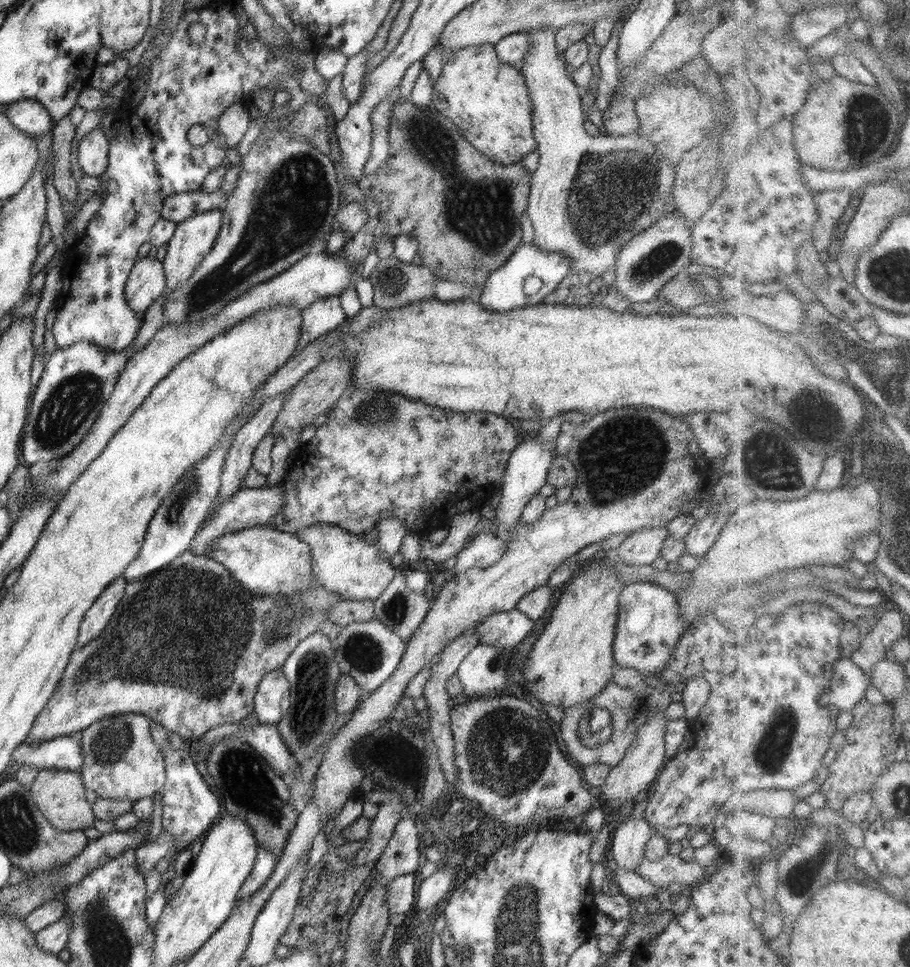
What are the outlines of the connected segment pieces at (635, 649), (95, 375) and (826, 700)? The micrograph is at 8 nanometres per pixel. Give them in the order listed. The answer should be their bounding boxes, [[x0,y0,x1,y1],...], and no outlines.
[[613,582,688,678],[20,341,134,467],[822,658,874,712]]

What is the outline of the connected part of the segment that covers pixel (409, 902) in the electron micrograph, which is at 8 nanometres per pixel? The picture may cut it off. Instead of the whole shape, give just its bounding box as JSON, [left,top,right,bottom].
[386,873,419,915]

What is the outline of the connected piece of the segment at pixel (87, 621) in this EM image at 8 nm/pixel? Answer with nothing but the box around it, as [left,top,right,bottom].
[76,576,127,648]

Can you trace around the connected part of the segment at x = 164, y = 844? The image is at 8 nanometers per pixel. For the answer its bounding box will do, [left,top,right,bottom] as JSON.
[135,831,175,877]

